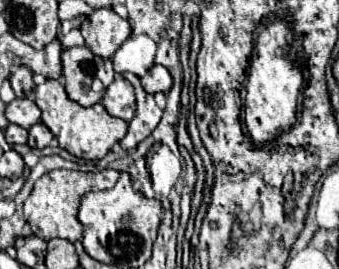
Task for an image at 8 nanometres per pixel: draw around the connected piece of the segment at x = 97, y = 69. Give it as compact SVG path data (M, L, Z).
M70 47L62 53L64 67L64 85L70 99L78 101L84 107L102 101L102 91L92 89L92 81L98 77L104 87L108 87L114 79L114 71L110 61L96 57L88 47Z

